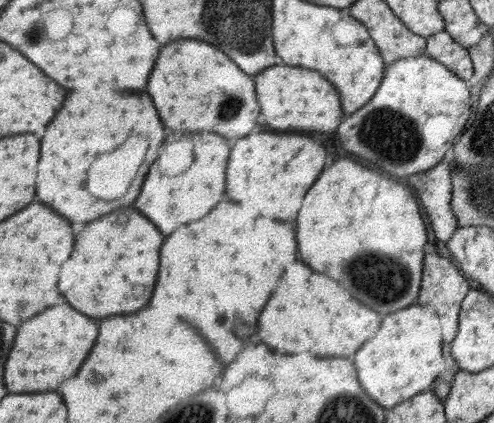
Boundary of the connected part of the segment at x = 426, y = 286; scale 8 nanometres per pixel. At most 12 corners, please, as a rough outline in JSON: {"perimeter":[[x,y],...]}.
{"perimeter":[[424,254],[416,303],[434,310],[443,343],[474,285],[453,260]]}

